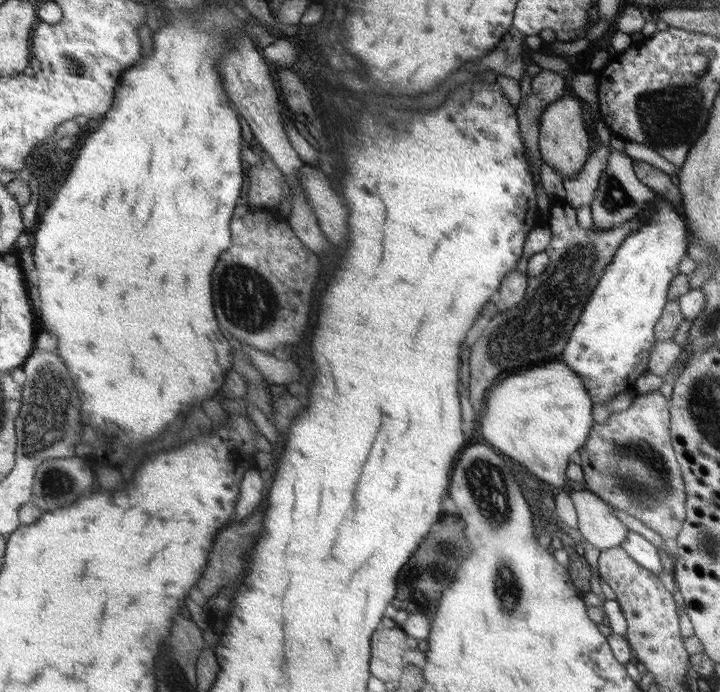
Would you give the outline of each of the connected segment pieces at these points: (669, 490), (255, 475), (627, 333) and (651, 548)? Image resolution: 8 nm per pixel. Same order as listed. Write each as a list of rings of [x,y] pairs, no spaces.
[[[657,389],[646,394],[636,394],[628,409],[612,413],[603,424],[594,424],[590,430],[589,441],[586,441],[579,451],[586,488],[614,508],[638,518],[642,524],[660,534],[663,540],[667,538],[676,540],[678,537],[682,525],[685,524],[688,500],[685,479],[675,457],[671,438],[669,402]]]
[[[259,468],[246,471],[246,476],[241,482],[241,492],[238,495],[236,522],[244,521],[246,516],[250,516],[260,506],[266,485],[268,484],[262,479]]]
[[[656,200],[650,204],[650,210],[643,213],[643,224],[638,230],[629,233],[622,242],[621,248],[614,254],[613,262],[606,266],[605,274],[593,291],[592,298],[581,313],[580,322],[574,326],[569,344],[559,358],[573,372],[580,374],[586,384],[593,404],[606,404],[616,394],[634,387],[634,382],[649,371],[650,348],[656,342],[654,326],[661,319],[665,306],[669,302],[670,283],[681,273],[682,257],[686,256],[686,222],[674,210],[674,204],[666,204],[664,200]]]
[[[628,530],[628,536],[620,544],[620,547],[630,554],[634,561],[641,563],[646,570],[652,571],[656,576],[663,574],[662,562],[658,555],[659,549],[644,536],[633,530]]]

